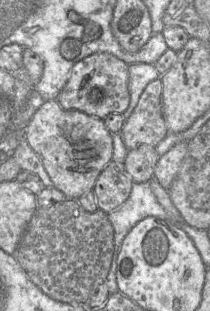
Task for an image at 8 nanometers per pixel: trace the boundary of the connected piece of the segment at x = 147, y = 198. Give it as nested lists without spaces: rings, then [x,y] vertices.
[[[149,182],[133,183],[128,199],[118,209],[109,213],[108,217],[114,228],[114,254],[106,278],[111,295],[119,290],[116,281],[117,258],[126,235],[138,222],[147,217],[160,219],[170,219],[170,217],[157,201]]]

